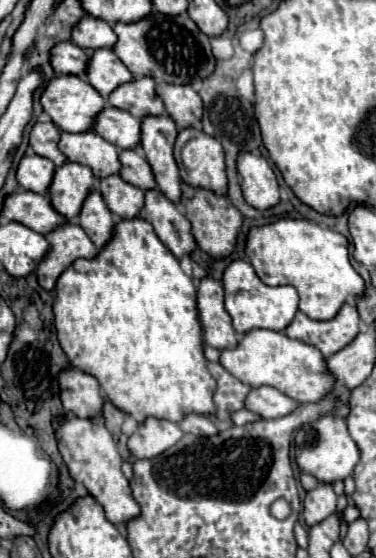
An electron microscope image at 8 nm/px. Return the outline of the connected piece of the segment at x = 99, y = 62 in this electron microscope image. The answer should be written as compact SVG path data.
M96 49L86 63L86 81L106 99L118 85L132 79L132 73L112 49Z

